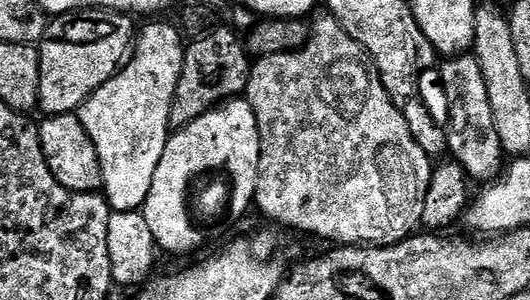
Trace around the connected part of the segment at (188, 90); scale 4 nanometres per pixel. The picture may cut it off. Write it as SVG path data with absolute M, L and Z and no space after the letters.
M215 27L209 33L203 33L201 37L191 40L185 50L186 57L182 61L176 95L170 108L170 127L174 131L200 119L200 115L204 115L215 105L245 94L252 64L243 38L238 38L232 30L221 27Z

